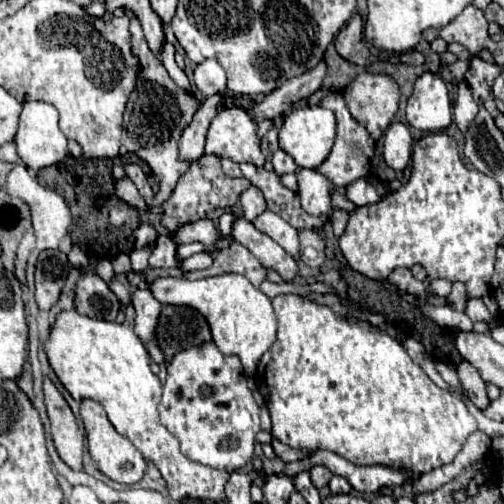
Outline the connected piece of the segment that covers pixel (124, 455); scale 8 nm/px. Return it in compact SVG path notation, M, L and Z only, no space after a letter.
M83 399L79 413L81 413L83 425L85 425L85 433L87 433L87 449L91 453L91 459L93 459L95 467L103 475L107 475L109 479L113 479L117 483L123 483L123 485L139 483L141 477L147 471L147 463L145 463L143 455L133 447L133 443L127 437L123 437L115 431L115 427L107 419L107 413L101 407L101 403L97 403L93 399Z

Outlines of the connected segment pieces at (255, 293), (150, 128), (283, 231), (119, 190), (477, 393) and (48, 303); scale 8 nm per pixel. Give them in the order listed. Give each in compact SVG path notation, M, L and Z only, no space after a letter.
M227 273L219 277L207 277L207 279L175 279L175 277L163 277L155 279L151 285L153 295L161 303L169 305L187 305L197 309L209 323L213 343L219 347L223 355L235 355L241 359L243 369L247 375L253 375L257 369L259 359L265 351L271 349L275 343L275 331L277 321L273 313L273 299L267 297L263 291L253 287L243 275Z
M131 17L131 35L133 35L133 51L141 61L141 73L137 77L137 85L129 97L127 111L125 111L125 137L129 141L123 141L123 147L127 151L133 151L139 155L153 171L153 175L159 177L159 191L175 191L177 181L181 175L189 169L189 163L181 163L177 159L177 141L181 131L191 123L193 113L199 107L199 101L193 95L187 95L183 89L179 89L173 79L167 75L163 63L149 51L143 27L137 17Z
M259 215L253 221L253 225L261 233L265 233L273 241L277 241L293 259L299 259L299 235L289 223L283 223L277 215L273 215L273 219L267 219L267 215Z
M121 179L115 183L115 193L117 197L121 197L125 203L129 203L131 207L135 209L143 209L143 211L149 211L149 205L143 201L143 197L139 195L137 187L133 185L131 179Z
M461 361L457 365L457 377L459 377L467 397L475 403L475 407L479 407L483 411L489 405L489 399L485 395L485 383L483 383L481 375L477 373L477 369L469 361Z
M43 251L39 255L35 271L35 301L41 311L49 311L59 301L69 269L67 255L61 251Z

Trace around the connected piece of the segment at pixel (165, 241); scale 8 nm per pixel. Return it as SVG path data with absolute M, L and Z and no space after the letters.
M160 235L156 240L156 246L152 254L149 257L151 260L151 268L160 268L161 265L167 265L167 267L179 267L179 263L176 259L177 246L173 243L170 236Z

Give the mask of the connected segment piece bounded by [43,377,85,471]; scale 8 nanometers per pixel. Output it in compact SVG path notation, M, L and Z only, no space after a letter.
M47 377L43 381L43 391L45 391L45 405L47 405L47 415L51 421L51 437L53 437L55 449L59 457L73 471L81 471L85 435L80 425L77 425L77 419L71 407L67 405L63 395Z

